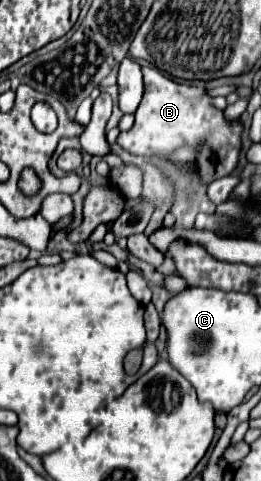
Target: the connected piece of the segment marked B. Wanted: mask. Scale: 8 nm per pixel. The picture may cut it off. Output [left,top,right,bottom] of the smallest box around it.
[117,66,241,184]

